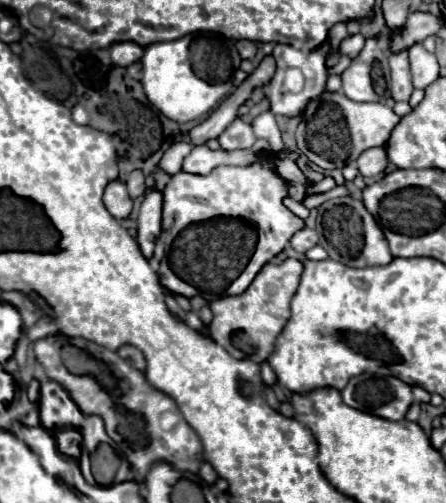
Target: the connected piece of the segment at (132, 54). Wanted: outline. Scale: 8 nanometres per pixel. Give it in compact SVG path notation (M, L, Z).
M119 42L111 46L111 60L121 68L131 66L133 62L141 60L141 56L143 56L143 48L135 42Z

